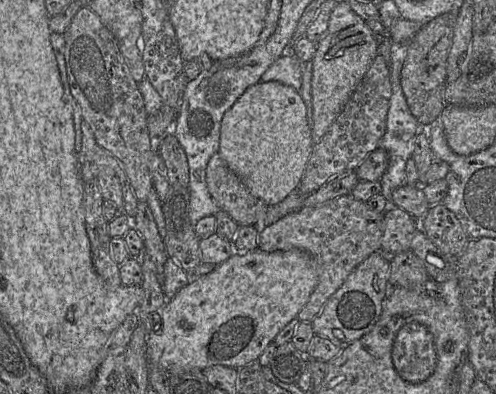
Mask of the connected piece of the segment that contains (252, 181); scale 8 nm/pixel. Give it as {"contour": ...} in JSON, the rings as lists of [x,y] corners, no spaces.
{"contour":[[[269,81],[248,87],[225,112],[218,153],[251,194],[267,206],[274,206],[298,190],[314,145],[299,92]]]}

